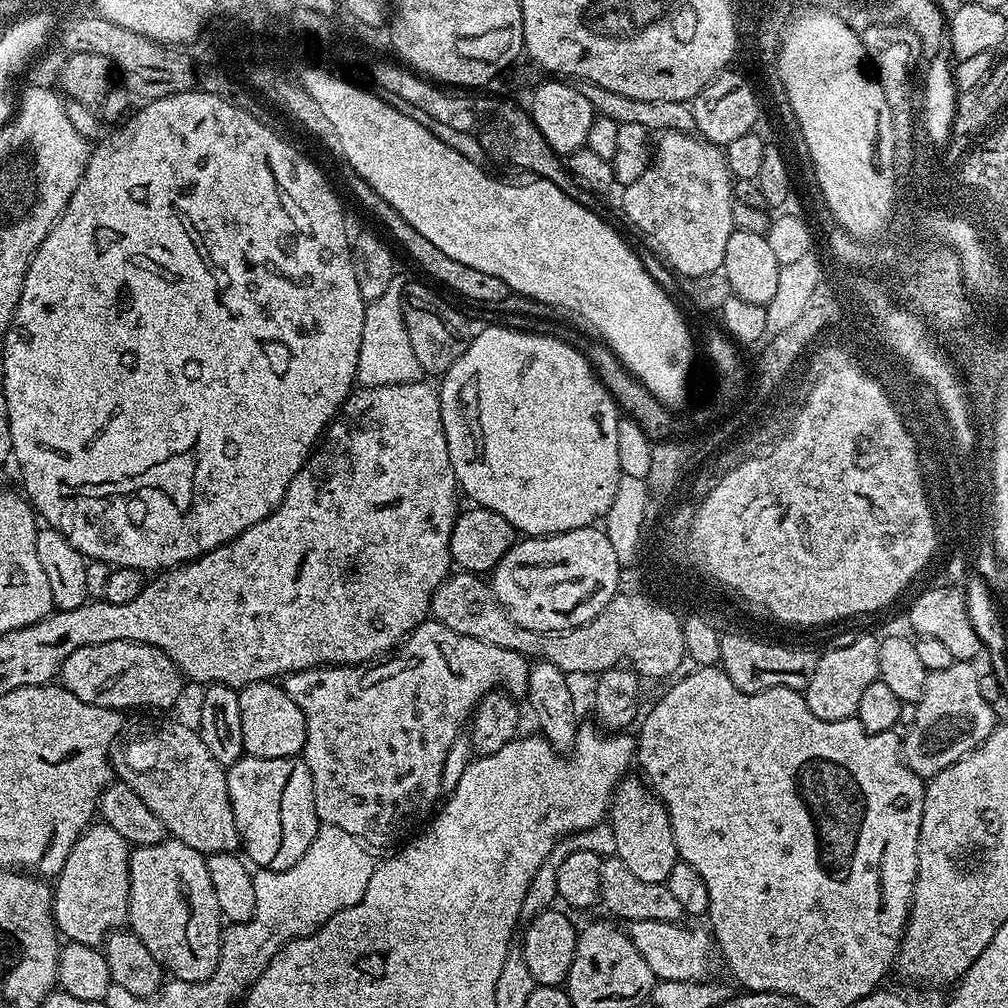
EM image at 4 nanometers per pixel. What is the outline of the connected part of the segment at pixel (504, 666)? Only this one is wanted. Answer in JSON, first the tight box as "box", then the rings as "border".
{"box":[282,618,529,850],"border":[[[429,618],[423,624],[418,625],[409,634],[408,639],[395,649],[394,654],[389,655],[383,662],[376,662],[371,666],[321,666],[307,668],[301,672],[289,672],[287,676],[283,677],[282,687],[286,694],[290,694],[290,698],[294,698],[298,710],[302,710],[302,714],[306,718],[306,742],[302,759],[306,762],[306,766],[310,770],[310,778],[314,782],[314,806],[321,825],[338,826],[338,830],[346,830],[346,834],[355,836],[357,840],[372,850],[377,850],[376,848],[392,850],[403,845],[433,815],[434,809],[441,799],[440,787],[442,786],[442,770],[446,762],[446,754],[450,750],[454,738],[461,735],[463,728],[460,727],[464,723],[464,727],[469,723],[470,717],[476,711],[476,705],[487,692],[503,690],[513,698],[527,697],[529,667],[529,657],[518,654],[514,650],[502,650],[502,646],[490,646],[490,642],[478,642],[478,638],[466,638],[462,634],[442,626],[437,620]]]}

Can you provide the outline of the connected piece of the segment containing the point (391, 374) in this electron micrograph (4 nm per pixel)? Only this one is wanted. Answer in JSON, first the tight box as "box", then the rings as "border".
{"box":[356,278,421,386],"border":[[[394,278],[386,286],[382,298],[367,301],[362,322],[362,346],[358,354],[356,378],[364,386],[383,384],[414,384],[421,379],[418,357],[410,347],[410,334],[406,334],[406,322],[402,318],[402,298],[406,285]]]}

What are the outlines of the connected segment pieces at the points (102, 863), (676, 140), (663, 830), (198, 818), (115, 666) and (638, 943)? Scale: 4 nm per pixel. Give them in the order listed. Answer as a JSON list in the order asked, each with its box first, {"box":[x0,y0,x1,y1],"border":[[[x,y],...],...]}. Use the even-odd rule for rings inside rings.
[{"box":[53,823,130,945],"border":[[[93,823],[83,832],[54,880],[53,915],[65,941],[103,945],[113,932],[128,924],[130,906],[130,845],[109,824]]]},{"box":[623,132,734,278],"border":[[[666,132],[655,141],[652,163],[638,182],[623,185],[624,216],[640,232],[645,232],[662,253],[673,272],[684,278],[710,274],[723,269],[726,242],[734,230],[732,186],[734,177],[728,170],[723,151],[709,140],[692,132]]]},{"box":[610,774,678,884],"border":[[[629,774],[616,785],[615,792],[612,793],[612,803],[610,805],[610,823],[614,830],[614,842],[616,850],[615,859],[620,860],[634,874],[634,878],[639,878],[642,882],[654,882],[655,884],[665,883],[670,878],[670,870],[678,862],[676,851],[676,839],[674,830],[670,826],[668,811],[664,809],[664,804],[659,796],[655,795],[647,783],[639,775]]]},{"box":[110,724,241,854],"border":[[[164,724],[157,732],[140,732],[129,744],[122,744],[110,756],[115,775],[162,818],[175,839],[205,854],[236,852],[241,847],[228,793],[228,773],[206,750],[195,727]]]},{"box":[58,640,186,708],"border":[[[133,640],[102,642],[74,650],[61,664],[58,673],[62,687],[82,698],[84,704],[103,708],[168,708],[186,685],[176,663],[162,650]]]},{"box":[626,920,714,981],"border":[[[634,920],[626,931],[634,942],[634,950],[646,958],[646,966],[655,974],[657,981],[703,980],[709,975],[708,963],[714,956],[714,944],[709,933],[700,928],[683,928],[683,923],[668,920]]]}]

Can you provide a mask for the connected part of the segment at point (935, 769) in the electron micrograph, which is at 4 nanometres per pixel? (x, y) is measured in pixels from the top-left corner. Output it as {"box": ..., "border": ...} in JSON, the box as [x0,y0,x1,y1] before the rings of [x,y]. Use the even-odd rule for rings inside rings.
{"box":[902,662,998,778],"border":[[[954,662],[946,666],[946,670],[930,672],[926,678],[926,686],[922,698],[914,706],[916,712],[912,716],[912,725],[908,728],[908,733],[902,736],[902,755],[904,765],[914,774],[922,778],[931,778],[937,776],[946,766],[958,762],[963,756],[967,756],[981,744],[992,729],[997,727],[998,717],[992,711],[992,707],[982,698],[980,693],[981,673],[976,672],[975,663],[972,662]]]}

